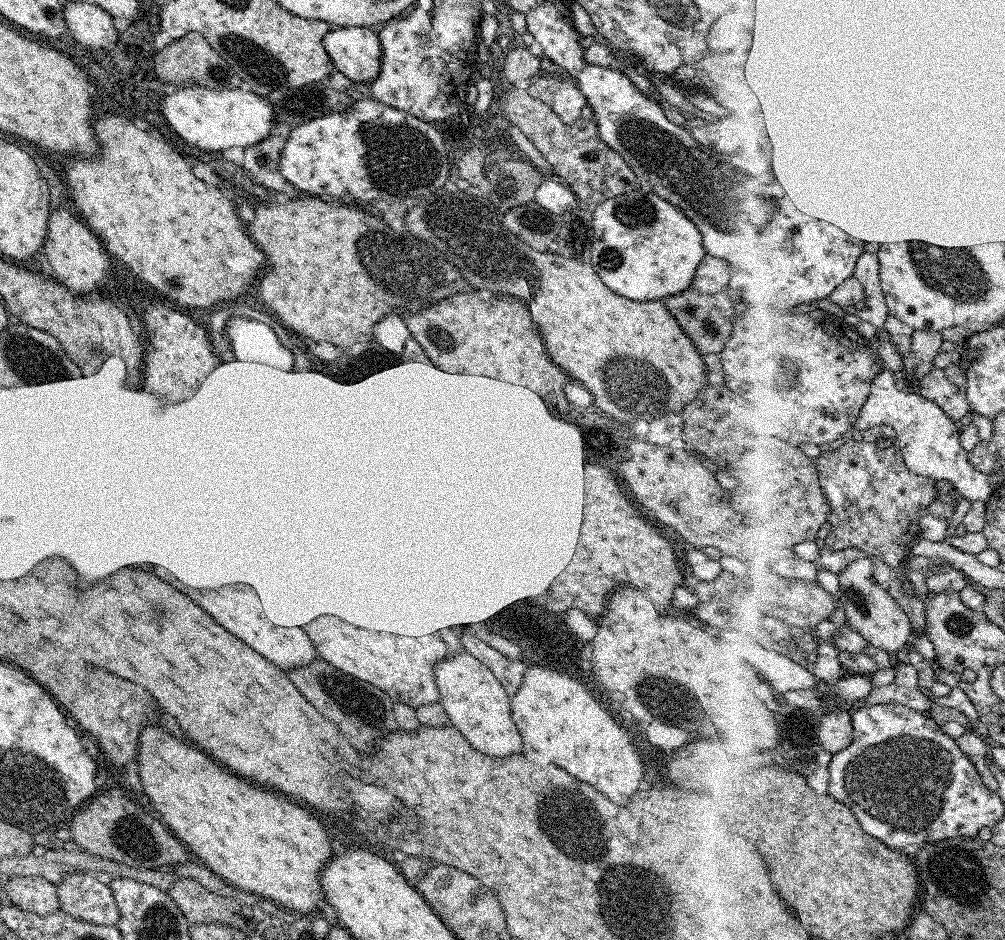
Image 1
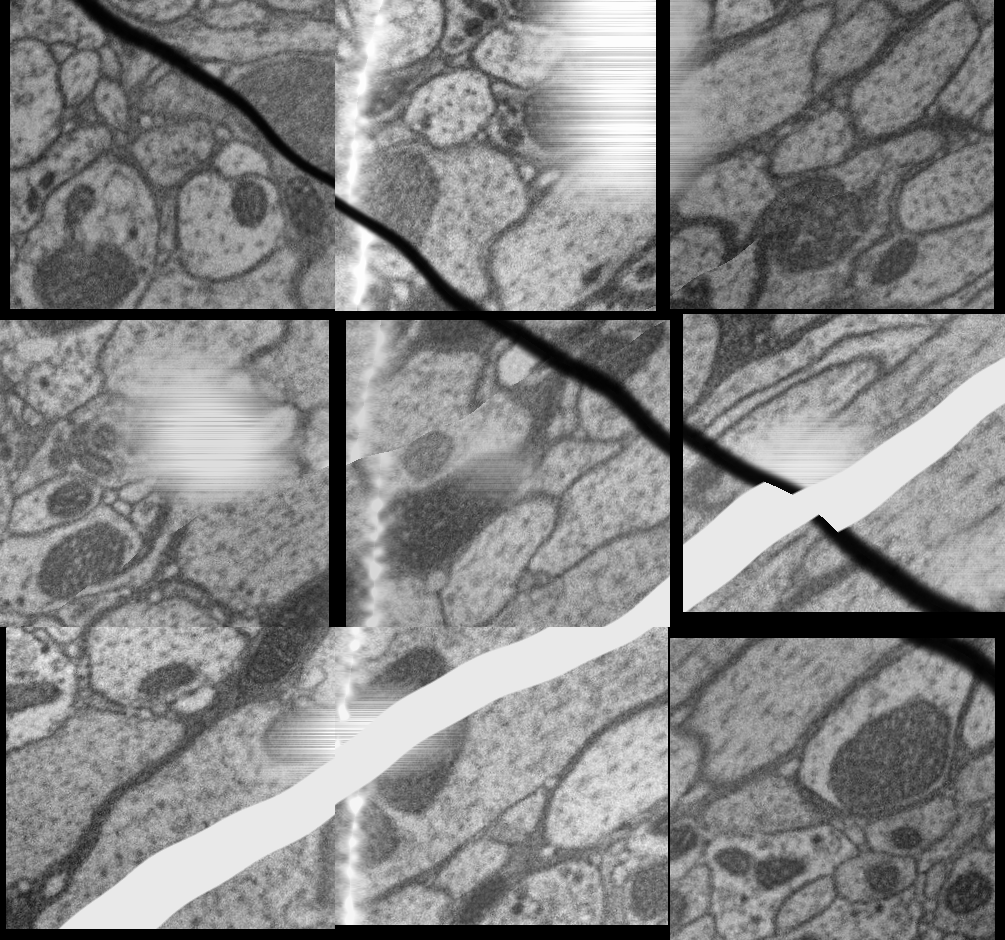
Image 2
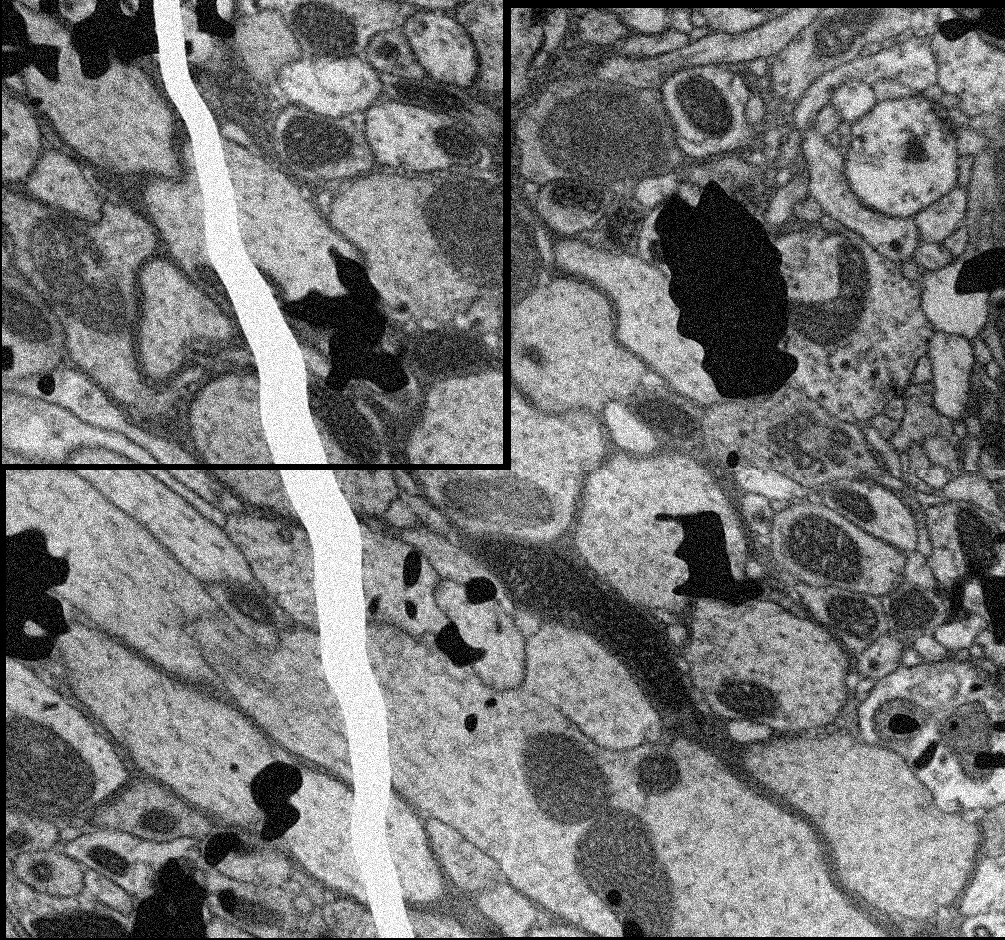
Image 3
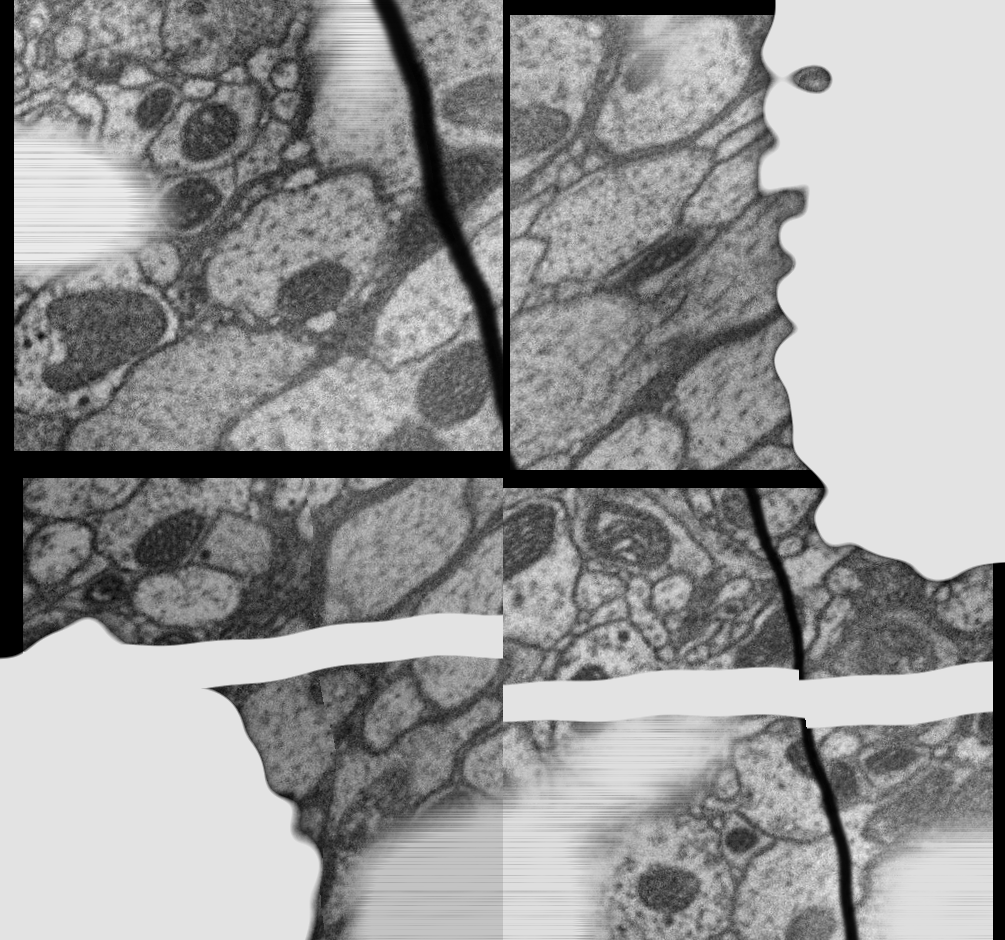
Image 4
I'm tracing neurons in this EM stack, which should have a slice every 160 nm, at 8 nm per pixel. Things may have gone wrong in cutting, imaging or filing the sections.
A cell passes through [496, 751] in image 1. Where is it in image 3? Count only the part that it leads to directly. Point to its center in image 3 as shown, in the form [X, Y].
[496, 647]

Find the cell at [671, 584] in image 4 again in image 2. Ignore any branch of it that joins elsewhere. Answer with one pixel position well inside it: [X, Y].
[79, 73]

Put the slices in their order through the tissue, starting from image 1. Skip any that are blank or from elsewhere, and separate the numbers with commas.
1, 4, 3, 2

